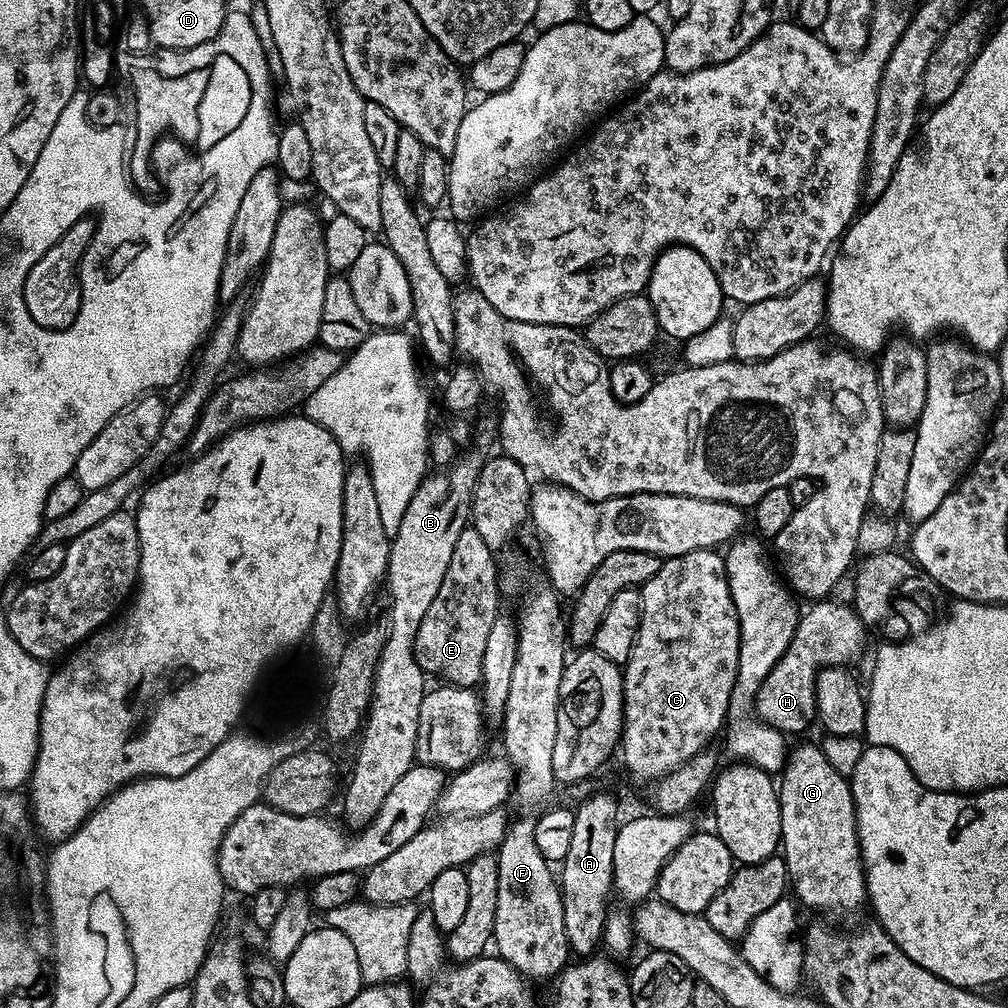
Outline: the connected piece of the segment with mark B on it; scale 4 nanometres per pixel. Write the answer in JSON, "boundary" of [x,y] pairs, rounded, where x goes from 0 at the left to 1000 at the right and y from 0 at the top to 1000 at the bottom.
{"boundary":[[[472,448],[453,451],[439,466],[430,467],[422,471],[421,477],[415,482],[411,494],[407,494],[407,502],[403,502],[403,510],[399,510],[399,522],[395,522],[393,531],[388,533],[389,545],[385,555],[385,632],[377,646],[377,656],[373,659],[373,672],[369,678],[369,695],[365,697],[365,708],[356,727],[357,739],[353,742],[353,755],[349,758],[349,771],[345,774],[345,783],[341,786],[341,813],[346,822],[361,821],[371,812],[371,808],[379,802],[383,788],[407,764],[413,753],[413,729],[415,728],[415,704],[419,700],[419,692],[423,686],[423,668],[417,664],[411,653],[411,633],[415,629],[415,621],[419,621],[419,613],[423,613],[423,605],[427,605],[427,597],[435,589],[435,581],[438,581],[438,573],[442,573],[442,562],[446,562],[446,553],[450,550],[450,541],[458,526],[465,523],[468,506],[468,487],[480,461],[481,453]]]}

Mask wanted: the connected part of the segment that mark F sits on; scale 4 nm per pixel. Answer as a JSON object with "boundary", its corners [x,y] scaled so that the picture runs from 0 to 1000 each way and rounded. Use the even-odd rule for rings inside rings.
{"boundary":[[[531,809],[516,810],[513,813],[511,811],[498,831],[492,849],[494,903],[490,903],[488,924],[491,943],[528,974],[547,973],[565,955],[558,881],[550,865],[544,862],[546,854],[538,851],[538,843],[530,835],[531,818]]]}

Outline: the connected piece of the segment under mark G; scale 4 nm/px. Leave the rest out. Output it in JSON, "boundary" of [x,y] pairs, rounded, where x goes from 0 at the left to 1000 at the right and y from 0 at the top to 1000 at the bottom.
{"boundary":[[[794,738],[785,743],[782,753],[779,754],[776,765],[772,770],[772,785],[774,788],[774,807],[776,808],[776,827],[774,835],[776,838],[776,848],[780,859],[782,860],[782,871],[784,874],[785,884],[790,884],[789,892],[799,897],[802,901],[811,901],[813,905],[849,905],[853,900],[859,897],[859,882],[857,879],[857,856],[853,850],[853,832],[849,822],[849,797],[845,791],[845,779],[842,771],[831,768],[827,760],[819,752],[816,741],[811,738]]]}

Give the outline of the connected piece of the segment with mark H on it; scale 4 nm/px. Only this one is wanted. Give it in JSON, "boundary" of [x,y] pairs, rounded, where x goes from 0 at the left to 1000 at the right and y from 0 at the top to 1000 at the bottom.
{"boundary":[[[816,593],[811,594],[805,601],[807,603],[803,607],[799,606],[795,610],[790,628],[780,645],[780,649],[776,649],[776,653],[770,658],[768,665],[764,665],[764,669],[760,669],[760,675],[754,679],[750,693],[750,709],[779,728],[798,726],[811,713],[809,673],[813,663],[844,660],[844,655],[851,654],[853,646],[857,643],[859,620],[854,617],[853,611],[844,598],[834,597],[828,593]]]}

